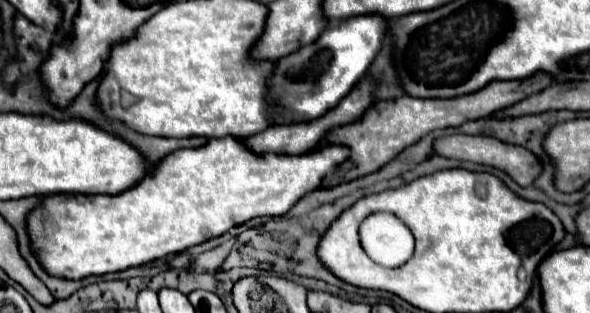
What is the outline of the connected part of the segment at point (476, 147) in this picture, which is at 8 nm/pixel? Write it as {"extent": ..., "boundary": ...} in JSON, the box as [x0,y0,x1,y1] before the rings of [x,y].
{"extent":[432,135,542,187],"boundary":[[[448,135],[448,137],[440,137],[432,141],[432,151],[440,157],[448,157],[448,159],[460,159],[460,161],[472,161],[478,165],[490,165],[494,169],[502,169],[506,175],[510,175],[520,187],[530,187],[532,181],[540,175],[542,165],[540,161],[524,147],[516,147],[516,145],[508,145],[502,143],[494,137],[470,137],[470,135]]]}

